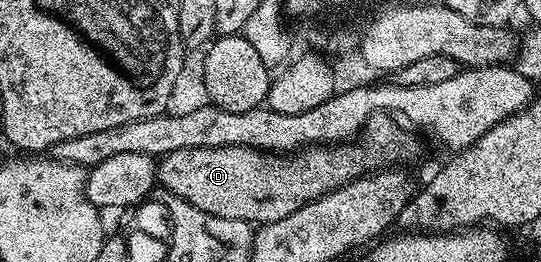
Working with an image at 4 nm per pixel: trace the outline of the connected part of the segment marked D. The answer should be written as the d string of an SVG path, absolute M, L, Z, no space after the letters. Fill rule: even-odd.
M378 112L366 119L366 126L360 133L358 145L354 142L345 144L320 144L297 149L293 154L271 154L260 148L241 148L240 146L224 146L223 148L193 148L192 150L172 150L172 154L161 157L157 161L157 183L167 189L169 195L184 198L196 210L204 210L208 214L216 214L216 218L236 218L246 220L252 226L261 226L280 222L280 218L288 218L302 204L309 200L318 200L324 194L336 190L362 176L372 172L389 169L391 166L402 166L405 160L414 160L418 156L418 140L413 131L407 130L393 115Z

